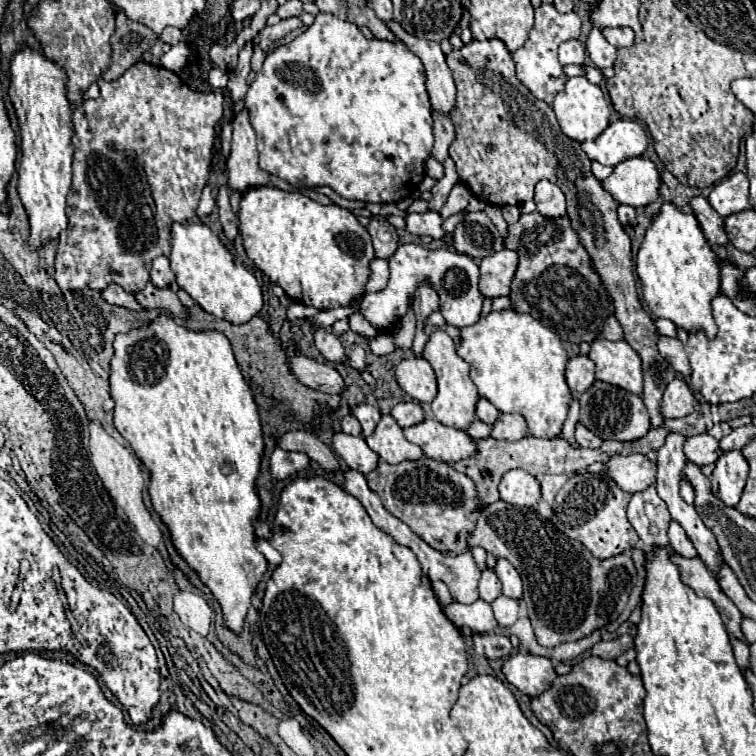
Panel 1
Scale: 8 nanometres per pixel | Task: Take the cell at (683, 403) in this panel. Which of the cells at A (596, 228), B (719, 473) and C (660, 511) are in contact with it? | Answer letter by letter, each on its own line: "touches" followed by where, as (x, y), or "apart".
A: touches (662, 396)
B: apart
C: apart

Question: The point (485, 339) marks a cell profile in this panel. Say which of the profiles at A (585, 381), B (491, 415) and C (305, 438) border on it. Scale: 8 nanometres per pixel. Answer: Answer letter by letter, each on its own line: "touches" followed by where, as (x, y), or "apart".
A: touches (565, 377)
B: touches (491, 404)
C: apart

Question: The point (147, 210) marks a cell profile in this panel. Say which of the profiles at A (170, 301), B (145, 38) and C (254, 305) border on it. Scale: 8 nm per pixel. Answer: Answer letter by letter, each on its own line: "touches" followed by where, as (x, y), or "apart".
A: touches (142, 287)
B: touches (120, 74)
C: touches (170, 230)

